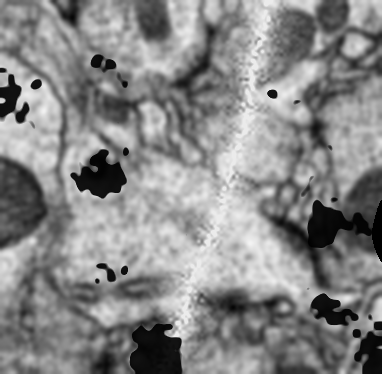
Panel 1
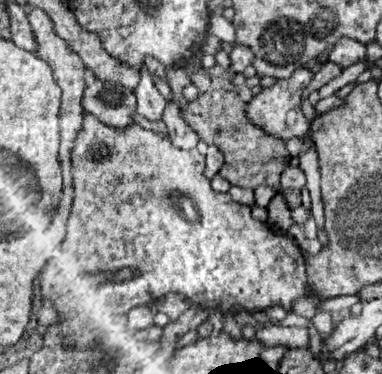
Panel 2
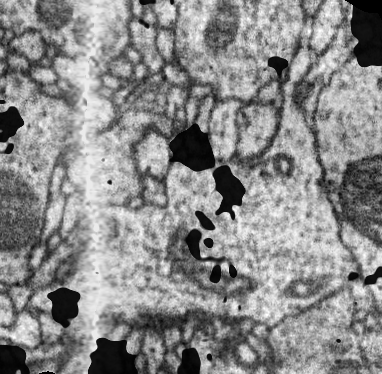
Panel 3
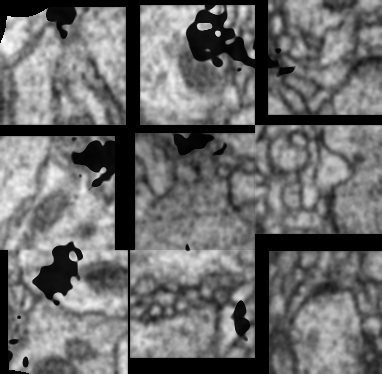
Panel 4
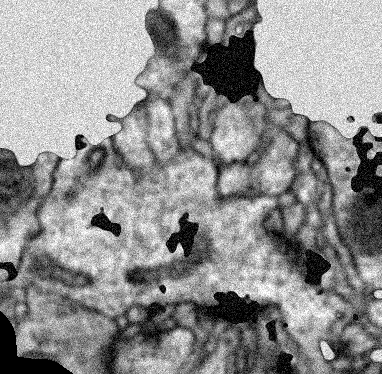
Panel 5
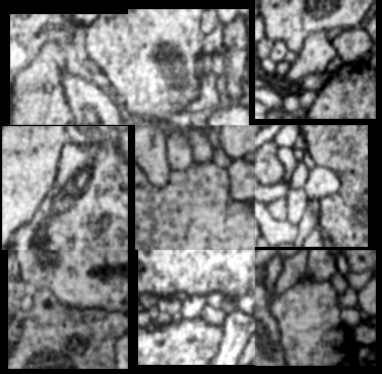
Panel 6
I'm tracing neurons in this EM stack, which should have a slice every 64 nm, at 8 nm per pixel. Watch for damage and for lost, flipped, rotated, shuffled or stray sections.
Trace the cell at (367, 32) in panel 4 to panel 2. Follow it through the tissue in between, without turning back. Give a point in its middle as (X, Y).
(348, 53)

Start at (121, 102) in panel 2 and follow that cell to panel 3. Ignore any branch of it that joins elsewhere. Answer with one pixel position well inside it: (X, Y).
(258, 123)

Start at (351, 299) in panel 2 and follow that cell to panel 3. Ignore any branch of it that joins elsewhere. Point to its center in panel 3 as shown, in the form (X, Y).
(267, 221)

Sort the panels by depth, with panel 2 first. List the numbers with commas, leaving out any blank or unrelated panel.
2, 1, 3, 5, 6, 4

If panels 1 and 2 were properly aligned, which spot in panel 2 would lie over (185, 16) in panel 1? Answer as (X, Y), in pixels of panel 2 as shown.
(182, 0)

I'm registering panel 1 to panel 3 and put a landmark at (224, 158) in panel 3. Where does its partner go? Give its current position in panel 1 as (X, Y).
(154, 160)

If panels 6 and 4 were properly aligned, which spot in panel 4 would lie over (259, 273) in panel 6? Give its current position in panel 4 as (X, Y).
(280, 282)

